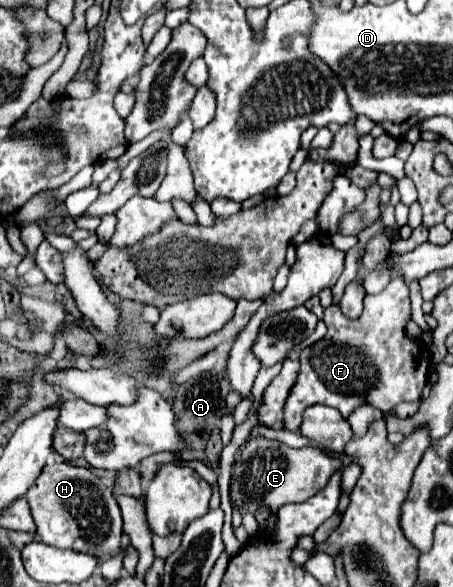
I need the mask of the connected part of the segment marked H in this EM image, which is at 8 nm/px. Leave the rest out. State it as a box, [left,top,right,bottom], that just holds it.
[25,462,121,562]

